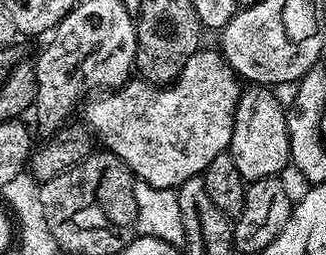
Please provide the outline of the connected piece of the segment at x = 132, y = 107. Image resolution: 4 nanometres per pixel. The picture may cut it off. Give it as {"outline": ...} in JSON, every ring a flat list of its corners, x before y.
{"outline":[[201,47,194,55,190,55,179,77,172,84,163,86,157,92,160,93,157,97,152,97,154,89,147,81,132,79,121,89,93,96,83,106,82,114,84,113,85,119,88,120,87,128,98,138,99,144,101,141,104,144,101,146,107,152,122,158,132,168,133,174,147,185,159,189,175,189,177,185,186,183,186,179,201,176,204,169,210,167,211,161,216,158,218,146,216,146,215,99,220,93,220,87,233,81,234,74,223,56,215,48,212,49]]}

